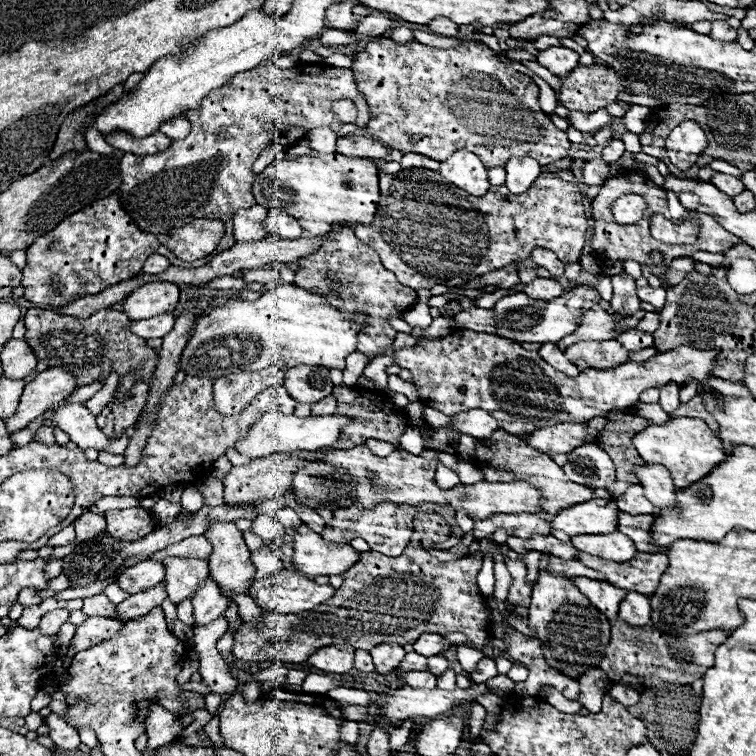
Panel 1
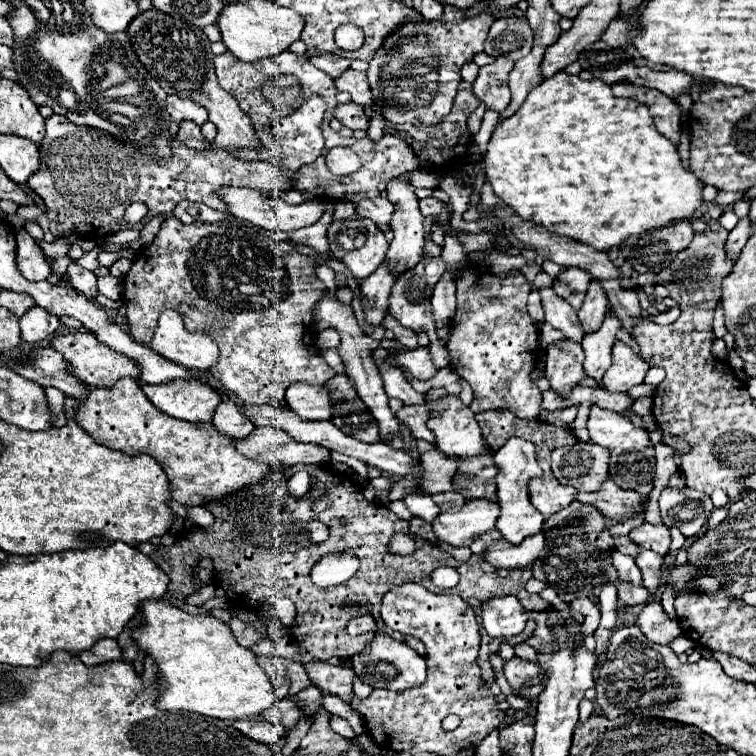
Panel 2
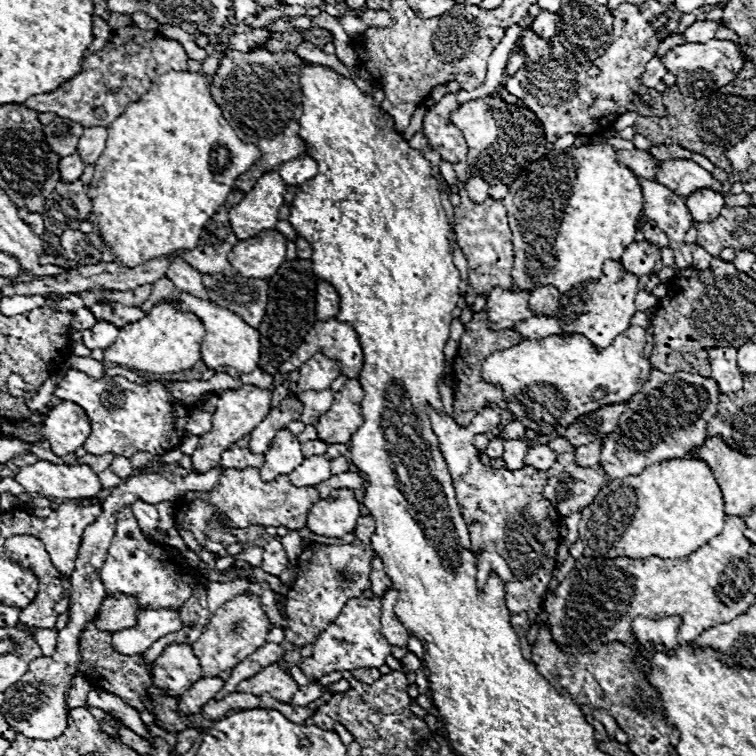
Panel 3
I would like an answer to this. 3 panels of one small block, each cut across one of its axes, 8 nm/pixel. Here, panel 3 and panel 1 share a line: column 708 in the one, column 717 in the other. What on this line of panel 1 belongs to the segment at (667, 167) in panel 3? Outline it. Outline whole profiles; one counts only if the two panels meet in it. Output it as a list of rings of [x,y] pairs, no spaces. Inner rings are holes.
[[[714,174],[714,178],[712,178],[712,184],[720,190],[720,192],[724,192],[724,194],[728,194],[730,198],[734,198],[736,194],[740,194],[742,190],[744,190],[744,184],[738,180],[738,178],[734,178],[734,176],[728,176],[728,174]]]

